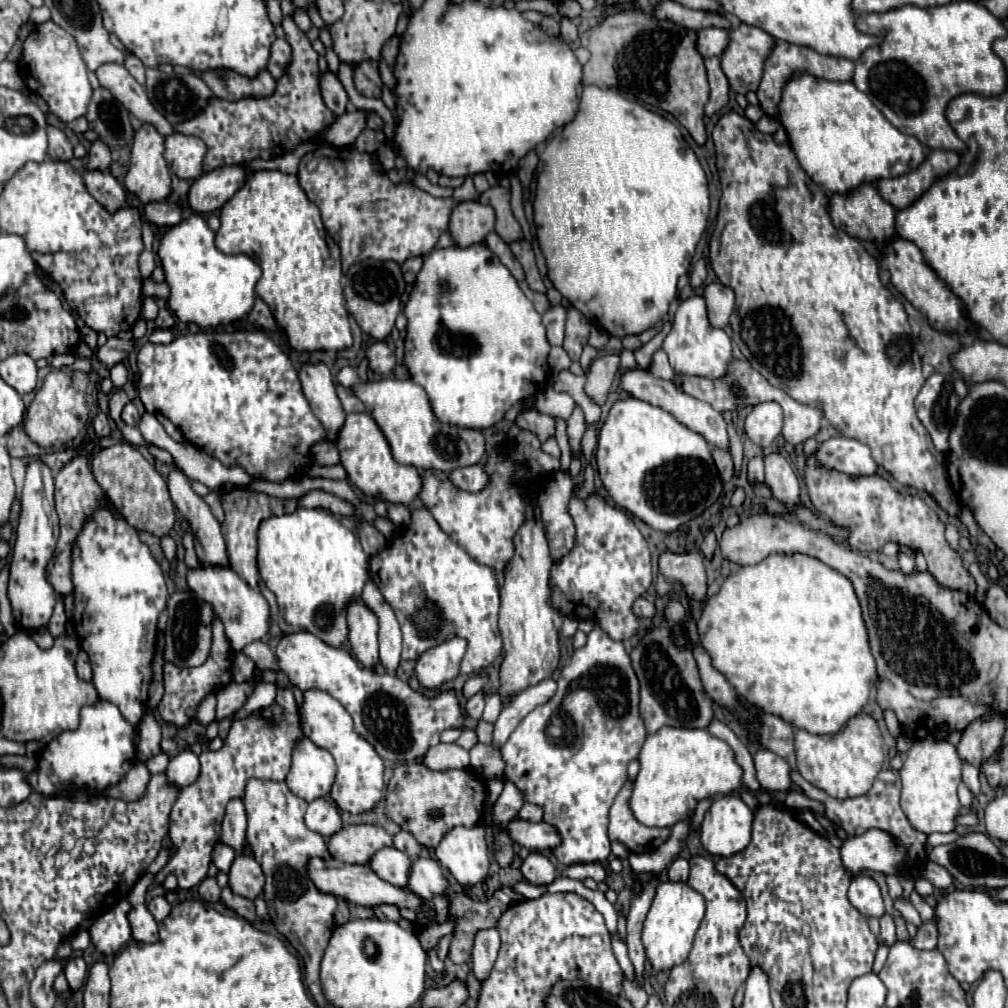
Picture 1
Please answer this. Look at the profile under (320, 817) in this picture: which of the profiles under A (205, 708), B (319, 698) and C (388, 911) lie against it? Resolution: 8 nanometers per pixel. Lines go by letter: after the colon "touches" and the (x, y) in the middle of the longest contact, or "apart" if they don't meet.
A: apart
B: touches (335, 804)
C: apart

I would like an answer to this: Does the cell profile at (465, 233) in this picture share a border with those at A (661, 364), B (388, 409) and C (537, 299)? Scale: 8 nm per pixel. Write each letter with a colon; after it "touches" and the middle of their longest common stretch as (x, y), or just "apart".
A: apart
B: apart
C: apart

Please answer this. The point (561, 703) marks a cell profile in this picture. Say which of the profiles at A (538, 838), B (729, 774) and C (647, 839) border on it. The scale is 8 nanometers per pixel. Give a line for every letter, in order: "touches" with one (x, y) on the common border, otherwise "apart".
A: touches (555, 831)
B: touches (641, 746)
C: touches (609, 810)

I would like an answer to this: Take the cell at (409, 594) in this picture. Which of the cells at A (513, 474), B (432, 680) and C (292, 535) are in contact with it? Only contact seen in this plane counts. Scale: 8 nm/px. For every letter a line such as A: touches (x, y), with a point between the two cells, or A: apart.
A: touches (455, 541)
B: touches (445, 640)
C: touches (368, 568)

